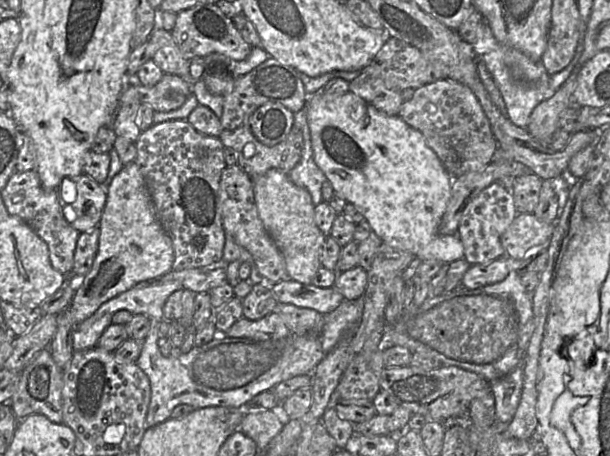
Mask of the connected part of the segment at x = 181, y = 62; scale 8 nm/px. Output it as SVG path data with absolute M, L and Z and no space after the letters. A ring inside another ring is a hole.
M156 28L149 41L155 45L153 61L164 72L186 78L189 74L189 60L177 46L171 32Z

